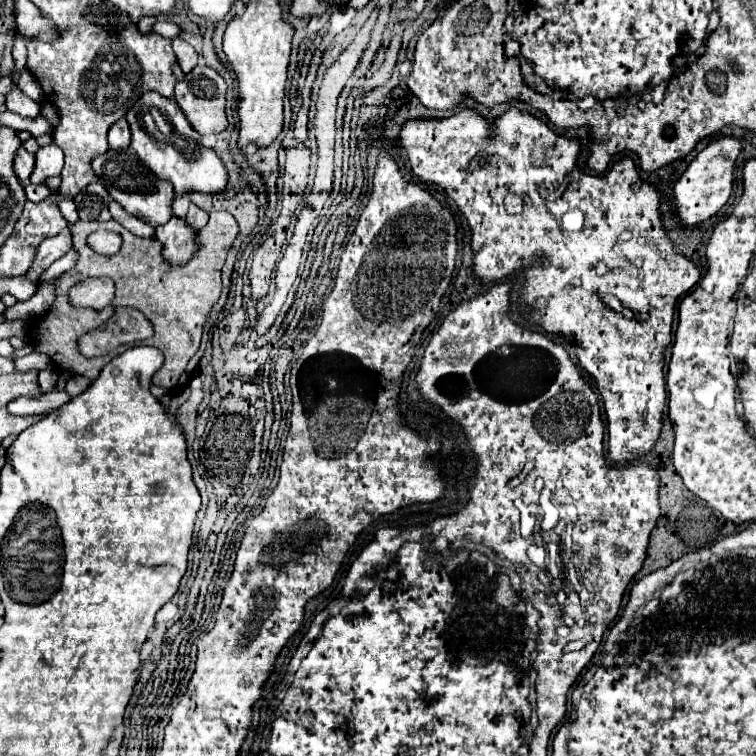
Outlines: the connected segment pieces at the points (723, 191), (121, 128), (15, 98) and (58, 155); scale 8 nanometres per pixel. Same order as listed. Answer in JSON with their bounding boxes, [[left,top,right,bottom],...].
[[674,136,742,226],[108,118,130,150],[6,86,40,118],[30,144,64,184]]

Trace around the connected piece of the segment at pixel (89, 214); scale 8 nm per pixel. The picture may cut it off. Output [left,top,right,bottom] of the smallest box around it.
[74,184,110,220]

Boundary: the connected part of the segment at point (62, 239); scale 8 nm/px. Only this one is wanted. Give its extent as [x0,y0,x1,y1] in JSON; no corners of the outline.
[24,234,72,282]

